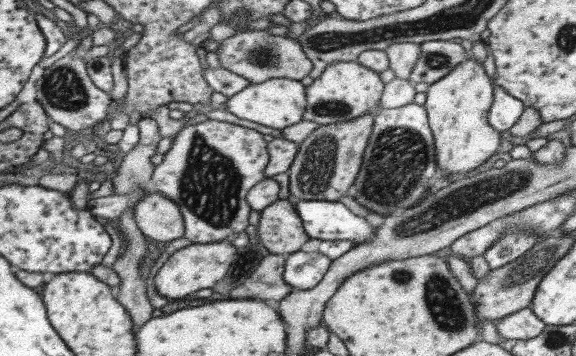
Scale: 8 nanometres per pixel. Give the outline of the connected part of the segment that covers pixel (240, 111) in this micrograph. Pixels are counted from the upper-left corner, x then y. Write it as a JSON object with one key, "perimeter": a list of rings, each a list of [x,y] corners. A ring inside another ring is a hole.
{"perimeter":[[[287,78],[266,79],[261,83],[249,84],[239,93],[228,97],[225,110],[239,119],[247,119],[271,129],[285,129],[302,120],[305,101],[305,88],[297,80]]]}

